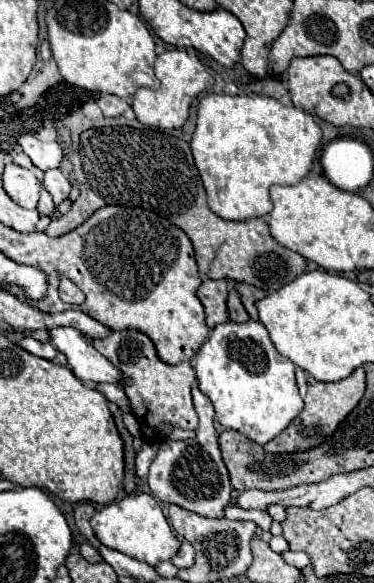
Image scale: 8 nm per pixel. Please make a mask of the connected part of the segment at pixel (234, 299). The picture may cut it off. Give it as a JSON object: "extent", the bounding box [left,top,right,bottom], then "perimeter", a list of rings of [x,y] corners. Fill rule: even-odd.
{"extent":[227,290,247,322],"perimeter":[[[229,290],[227,296],[227,312],[229,312],[229,320],[231,322],[247,322],[247,312],[239,300],[239,294],[235,290]]]}

